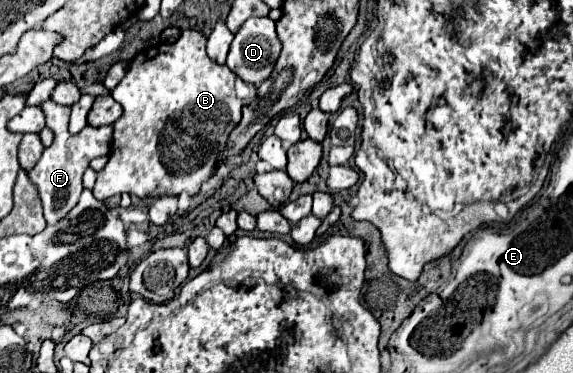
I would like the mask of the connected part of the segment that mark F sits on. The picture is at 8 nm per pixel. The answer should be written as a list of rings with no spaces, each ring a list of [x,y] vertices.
[[[54,101],[42,103],[42,109],[46,109],[46,127],[50,127],[56,137],[50,147],[44,149],[42,159],[34,165],[30,171],[30,179],[38,185],[42,205],[44,205],[44,219],[48,225],[56,225],[60,219],[64,219],[70,209],[78,203],[82,193],[82,173],[90,165],[94,157],[106,155],[111,152],[113,127],[84,127],[80,133],[72,135],[68,131],[70,121],[70,107],[62,107]]]

